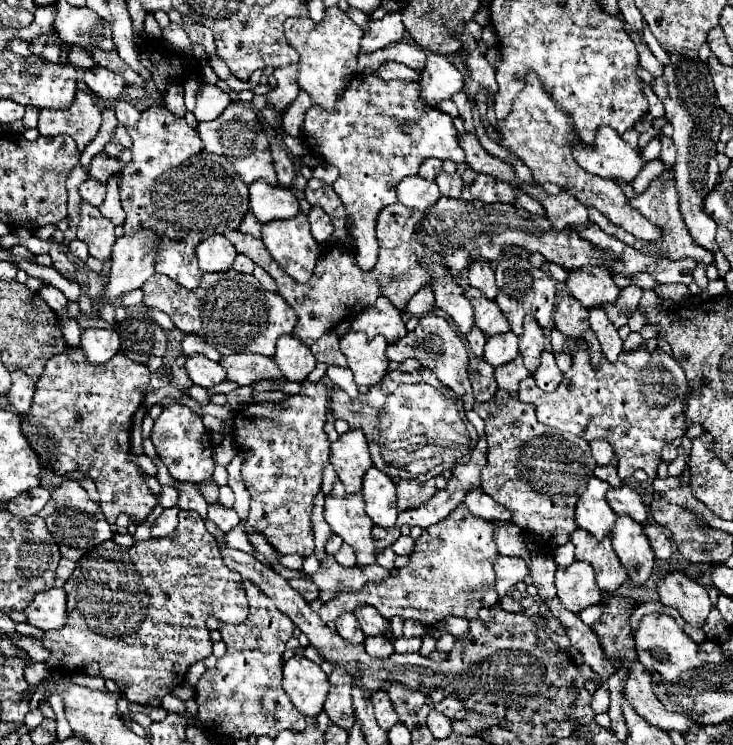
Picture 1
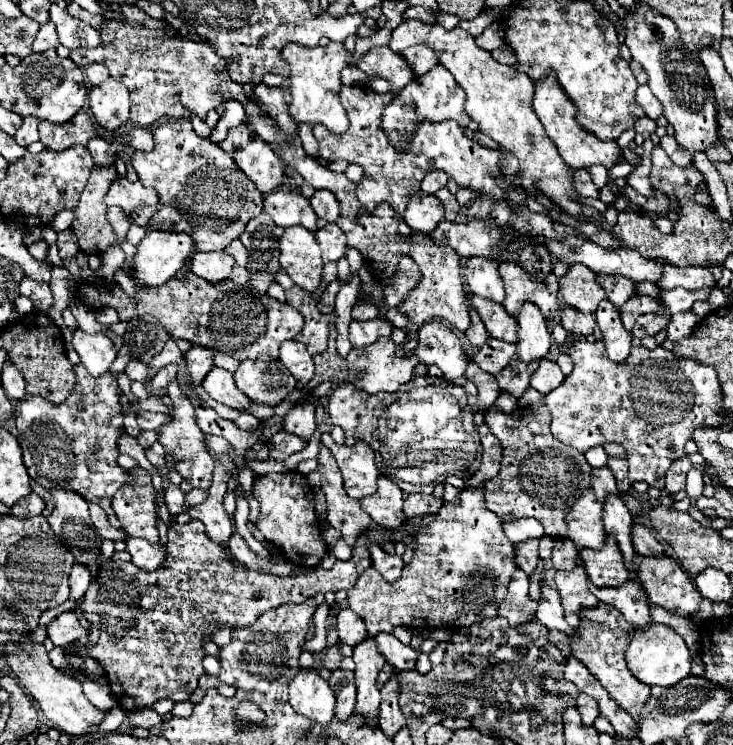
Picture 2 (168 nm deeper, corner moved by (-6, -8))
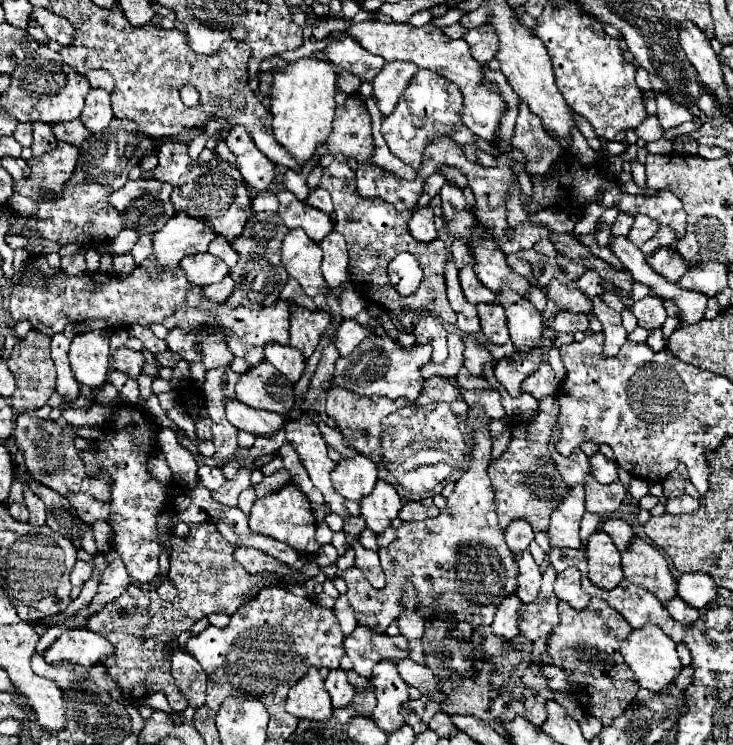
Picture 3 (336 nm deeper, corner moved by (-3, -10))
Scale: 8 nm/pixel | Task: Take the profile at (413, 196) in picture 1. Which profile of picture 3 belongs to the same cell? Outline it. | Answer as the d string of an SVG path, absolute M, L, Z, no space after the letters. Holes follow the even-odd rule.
M430 206L416 208L410 222L408 222L408 230L420 242L432 242L434 238L438 238L438 232L434 228L434 212L432 212L432 208Z

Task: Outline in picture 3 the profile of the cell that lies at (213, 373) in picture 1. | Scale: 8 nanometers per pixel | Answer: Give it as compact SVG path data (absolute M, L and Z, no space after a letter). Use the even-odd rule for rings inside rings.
M226 398L226 418L240 430L252 432L256 436L272 436L280 430L284 416L274 412L264 412L248 408L236 398Z

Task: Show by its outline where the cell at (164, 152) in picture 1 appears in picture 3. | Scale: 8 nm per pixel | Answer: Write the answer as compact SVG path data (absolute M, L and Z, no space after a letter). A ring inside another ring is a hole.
M162 142L158 146L158 166L150 172L154 180L172 184L172 204L176 212L186 212L192 218L208 224L208 228L226 238L228 242L236 240L244 232L246 222L252 216L252 196L236 166L222 158L212 158L210 162L200 162L190 158L186 142Z

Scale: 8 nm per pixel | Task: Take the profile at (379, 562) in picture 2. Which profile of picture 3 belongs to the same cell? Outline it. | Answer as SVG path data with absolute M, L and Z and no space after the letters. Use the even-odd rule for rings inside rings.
M358 540L352 542L354 550L356 550L356 568L360 568L364 572L364 576L368 578L368 582L374 588L384 588L384 570L380 566L380 558L378 552L372 552L368 548L364 548Z

